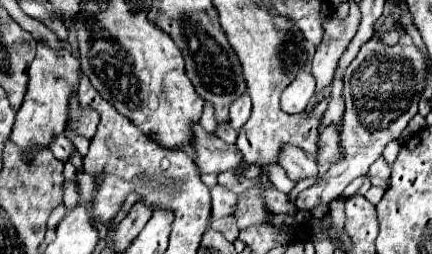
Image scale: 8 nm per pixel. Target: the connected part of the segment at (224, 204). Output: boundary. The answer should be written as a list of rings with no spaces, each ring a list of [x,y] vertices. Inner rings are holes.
[[[215,186],[211,188],[211,205],[212,205],[212,214],[209,225],[217,218],[223,218],[223,216],[231,216],[233,214],[233,208],[235,208],[235,202],[237,202],[237,194],[229,192],[227,188],[223,186]]]

